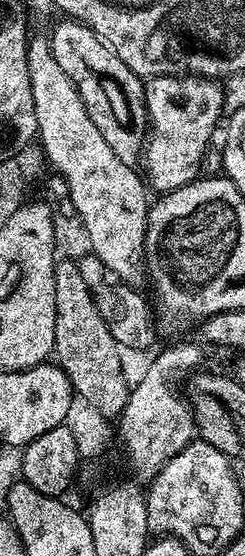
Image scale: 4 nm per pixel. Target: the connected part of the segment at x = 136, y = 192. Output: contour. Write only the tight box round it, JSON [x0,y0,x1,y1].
[27,32,151,283]

